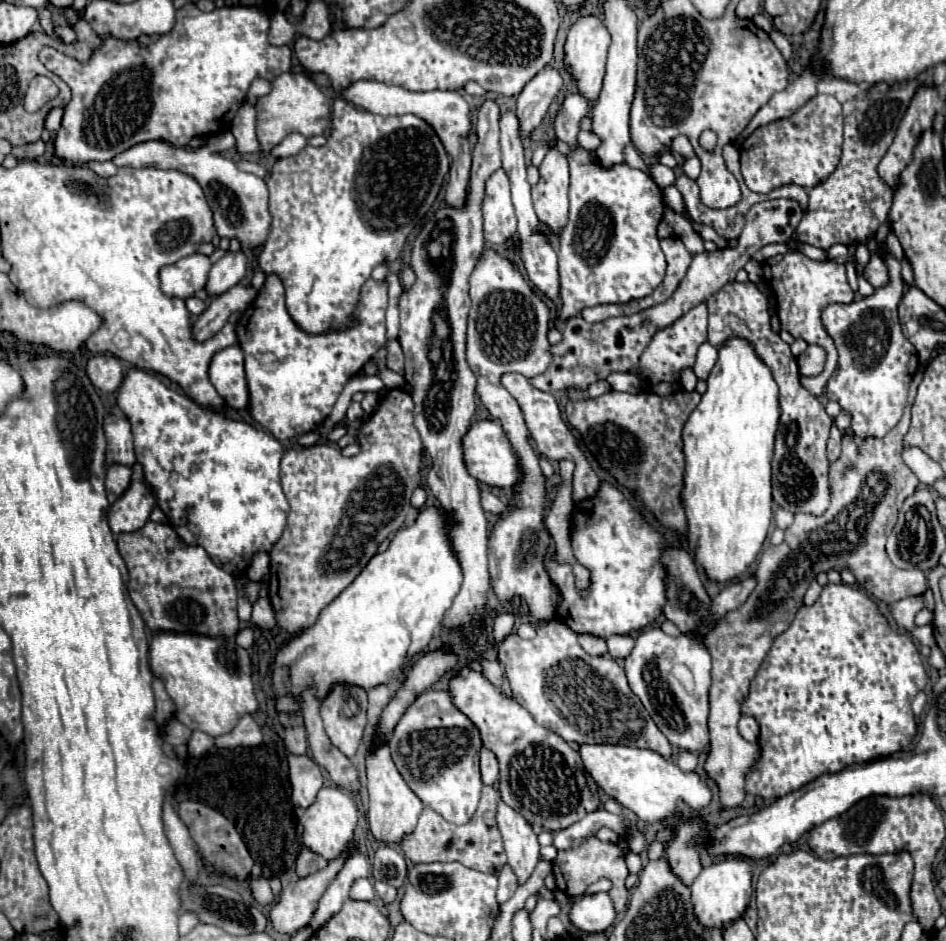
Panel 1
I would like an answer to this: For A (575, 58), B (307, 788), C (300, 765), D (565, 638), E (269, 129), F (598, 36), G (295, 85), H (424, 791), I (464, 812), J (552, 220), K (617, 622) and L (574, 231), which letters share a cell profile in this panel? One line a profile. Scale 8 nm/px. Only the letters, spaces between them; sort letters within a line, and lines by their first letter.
A F
B C
D
E G
H I
J
K
L

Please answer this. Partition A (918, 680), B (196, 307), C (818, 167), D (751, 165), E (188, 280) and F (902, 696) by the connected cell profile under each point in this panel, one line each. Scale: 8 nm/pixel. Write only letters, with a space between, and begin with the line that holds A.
A F
B
C D
E

